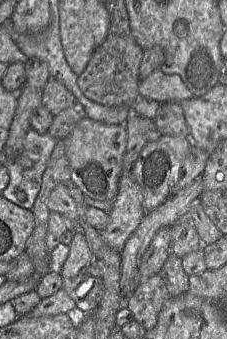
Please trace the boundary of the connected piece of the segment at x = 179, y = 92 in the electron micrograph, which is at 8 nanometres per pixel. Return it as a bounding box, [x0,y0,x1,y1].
[138,68,194,103]

